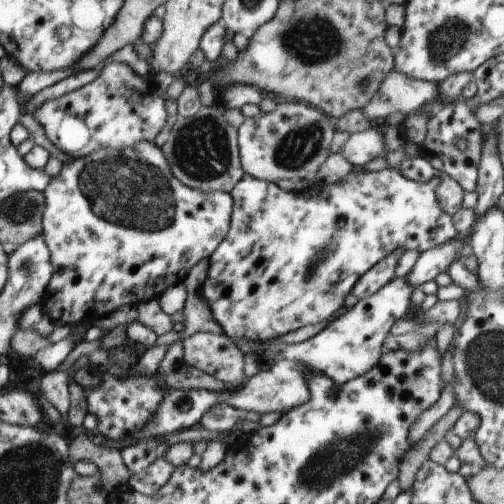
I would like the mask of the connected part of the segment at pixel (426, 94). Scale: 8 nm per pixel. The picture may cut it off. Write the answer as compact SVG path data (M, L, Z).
M393 69L390 70L388 74L386 74L386 78L382 80L382 84L378 86L378 92L376 92L376 94L370 98L370 102L364 106L363 110L366 112L366 118L370 118L370 121L372 122L374 122L374 120L380 121L380 118L388 118L389 116L392 116L392 114L404 114L404 116L407 117L410 113L413 113L418 108L424 106L424 104L430 104L430 102L434 102L435 105L440 105L439 103L436 103L438 98L440 98L438 84L412 79L407 77L406 74L402 74L402 72L398 72L398 70Z

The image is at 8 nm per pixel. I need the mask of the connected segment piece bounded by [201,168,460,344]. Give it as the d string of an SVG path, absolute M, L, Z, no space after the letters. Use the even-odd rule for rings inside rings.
M388 168L381 171L363 171L362 174L356 174L356 172L351 171L346 178L338 182L327 183L314 180L311 186L307 186L305 189L300 190L300 192L288 192L287 190L282 190L277 183L260 180L254 178L254 176L250 176L250 174L244 174L230 192L234 201L230 228L226 234L226 238L222 239L220 246L218 246L208 258L210 266L206 280L201 289L202 298L208 303L208 308L212 308L212 318L214 318L216 322L219 322L218 326L224 330L224 335L231 338L234 342L236 338L244 338L260 344L268 343L275 338L294 332L307 325L314 325L324 321L329 322L328 320L332 318L332 315L338 312L344 305L346 297L352 292L352 288L354 288L354 284L358 282L358 278L365 272L368 272L371 266L378 264L382 258L386 258L386 254L392 254L392 252L398 250L398 248L404 248L404 251L416 250L416 252L422 254L424 251L434 248L434 246L440 246L444 244L444 242L450 242L450 240L456 238L456 236L460 234L454 227L452 216L446 214L446 211L443 211L440 204L438 204L435 185L435 182L422 184L414 182L413 180L408 180L408 178L404 178L404 176L398 172L397 168ZM248 288L250 288L250 304L248 304L248 306L256 306L256 308L252 308L252 314L256 314L256 318L254 318L254 316L248 316L248 318L252 318L256 324L244 324L244 322L248 322L246 316L244 316L246 310L242 308L242 312L240 312L240 310L236 308L236 306L238 306L236 302L238 302L238 300L244 300L244 294L246 294Z

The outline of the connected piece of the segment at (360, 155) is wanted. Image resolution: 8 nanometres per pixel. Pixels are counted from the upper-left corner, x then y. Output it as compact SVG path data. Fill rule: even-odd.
M377 126L352 133L341 150L342 156L346 158L351 167L363 167L370 160L388 152L385 149L384 135L378 131Z

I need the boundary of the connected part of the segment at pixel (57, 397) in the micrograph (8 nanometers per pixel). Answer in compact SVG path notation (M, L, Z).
M58 370L58 372L46 374L42 377L40 386L42 395L51 403L62 416L61 422L68 425L68 410L70 407L70 393L68 381L72 376L68 376L69 370Z

